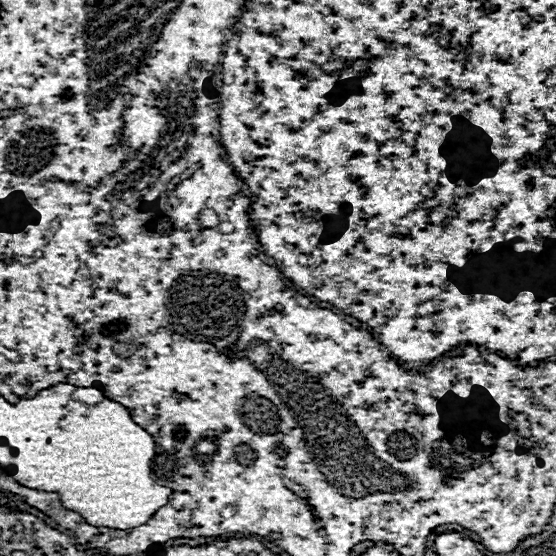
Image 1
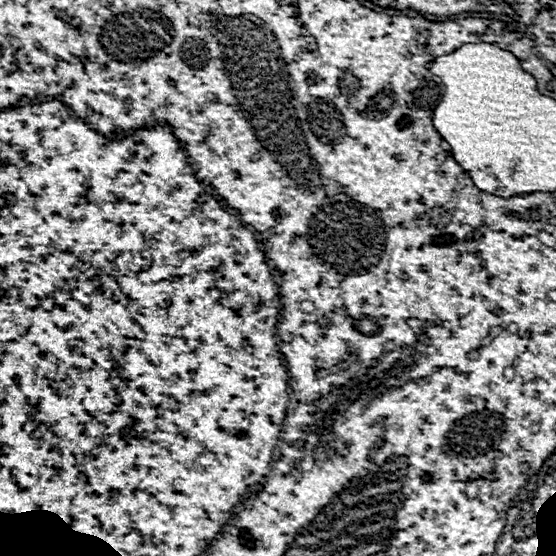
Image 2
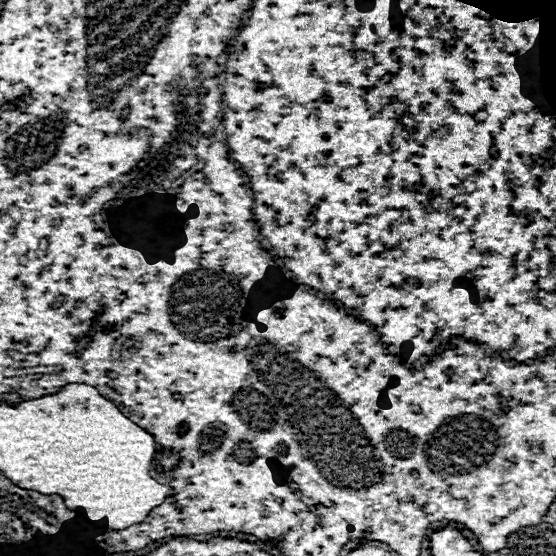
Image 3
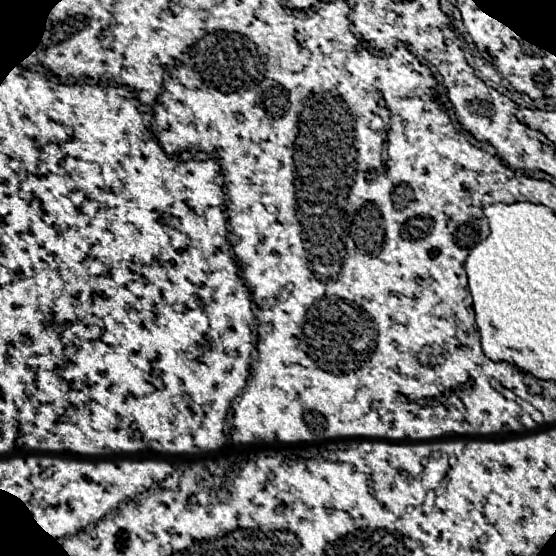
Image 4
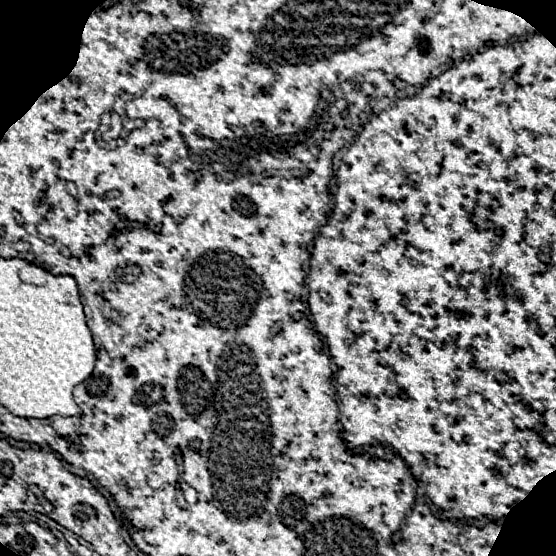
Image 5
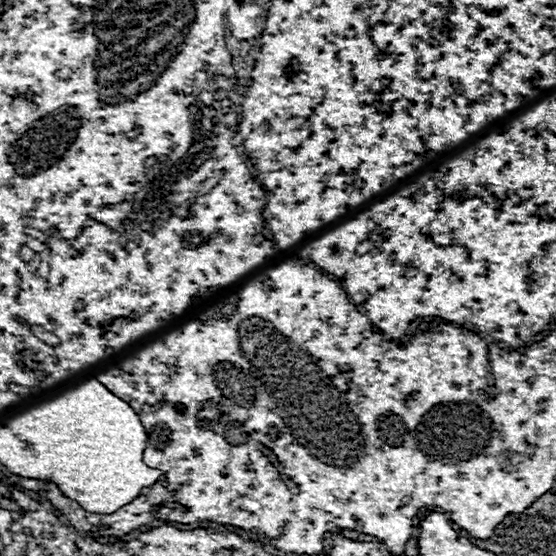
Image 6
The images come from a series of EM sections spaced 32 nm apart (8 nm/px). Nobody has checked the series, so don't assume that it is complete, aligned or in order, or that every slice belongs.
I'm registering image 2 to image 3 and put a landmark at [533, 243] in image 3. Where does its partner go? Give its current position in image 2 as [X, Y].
[15, 214]

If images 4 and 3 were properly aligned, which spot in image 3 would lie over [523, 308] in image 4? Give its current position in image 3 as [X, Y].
[80, 440]

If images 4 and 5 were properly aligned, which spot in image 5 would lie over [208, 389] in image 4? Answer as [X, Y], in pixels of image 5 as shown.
[348, 234]

